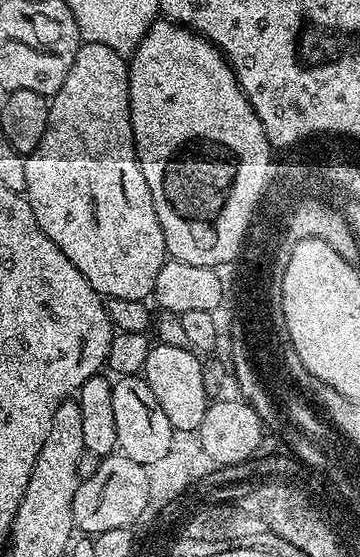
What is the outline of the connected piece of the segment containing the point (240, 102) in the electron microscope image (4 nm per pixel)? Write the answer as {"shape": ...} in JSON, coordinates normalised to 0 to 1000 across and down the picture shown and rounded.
{"shape":[[[436,34],[406,56],[406,63],[383,77],[378,90],[361,99],[356,110],[356,183],[361,185],[361,221],[367,223],[367,248],[378,259],[378,284],[394,300],[394,314],[406,314],[406,336],[417,336],[417,350],[428,357],[428,379],[439,386],[439,400],[450,408],[450,422],[456,424],[456,443],[464,460],[483,469],[503,469],[506,472],[539,472],[550,479],[622,479],[631,476],[631,465],[644,461],[656,452],[656,442],[681,438],[683,427],[692,424],[689,409],[700,404],[700,388],[714,388],[717,377],[725,373],[728,363],[736,359],[736,350],[728,341],[736,339],[739,327],[739,298],[742,276],[758,269],[758,260],[744,255],[739,235],[728,228],[728,221],[717,214],[717,206],[706,199],[706,192],[683,178],[683,171],[672,163],[672,156],[661,149],[661,142],[650,135],[650,127],[633,118],[633,108],[622,102],[619,95],[600,86],[589,75],[575,74],[572,68],[558,66],[553,59],[539,57],[533,52],[517,52],[506,45],[486,45],[478,38],[464,34]]]}

